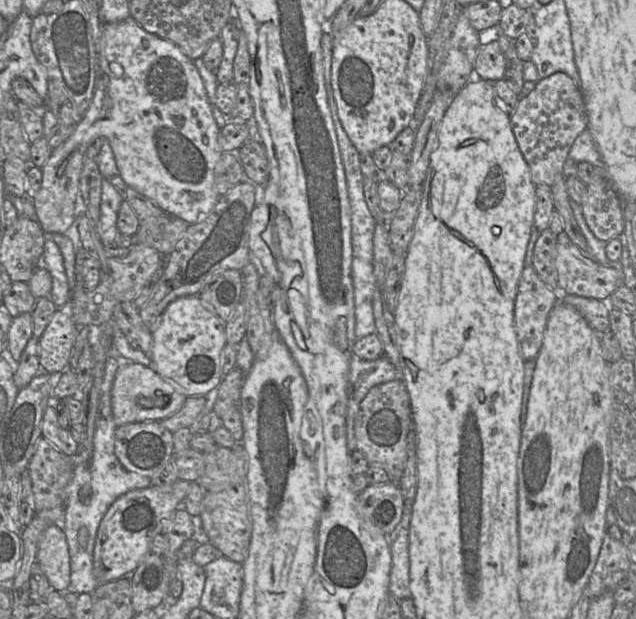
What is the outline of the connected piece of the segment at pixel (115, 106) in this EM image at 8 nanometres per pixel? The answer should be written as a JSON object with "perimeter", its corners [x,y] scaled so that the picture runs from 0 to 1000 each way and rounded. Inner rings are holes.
{"perimeter":[[[208,27],[189,36],[164,37],[160,60],[156,66],[156,89],[153,87],[153,121],[145,165],[115,216],[94,237],[82,242],[77,257],[66,270],[68,286],[64,304],[53,320],[50,320],[63,367],[69,376],[107,378],[113,375],[124,344],[126,284],[135,242],[142,228],[153,221],[162,221],[171,228],[187,281],[201,302],[212,305],[239,323],[259,344],[288,354],[297,362],[311,360],[319,349],[333,341],[346,317],[336,302],[338,270],[352,247],[344,233],[346,210],[336,191],[333,170],[327,160],[319,129],[305,100],[285,79],[269,66],[228,50]]]}

